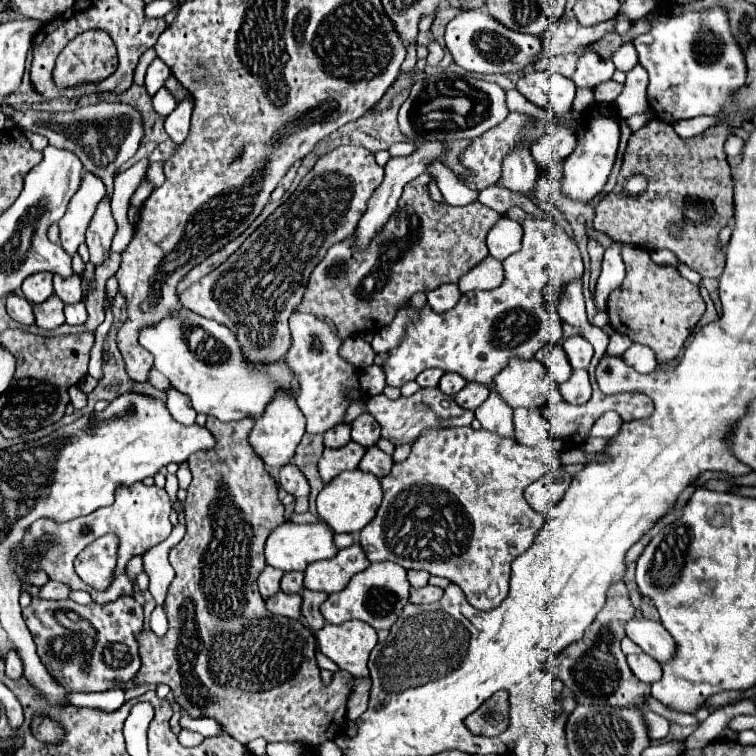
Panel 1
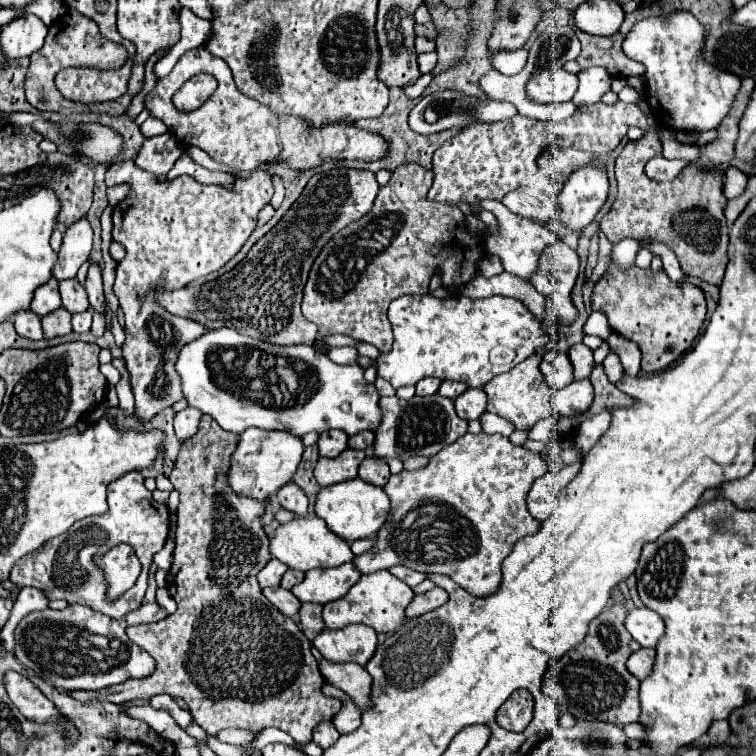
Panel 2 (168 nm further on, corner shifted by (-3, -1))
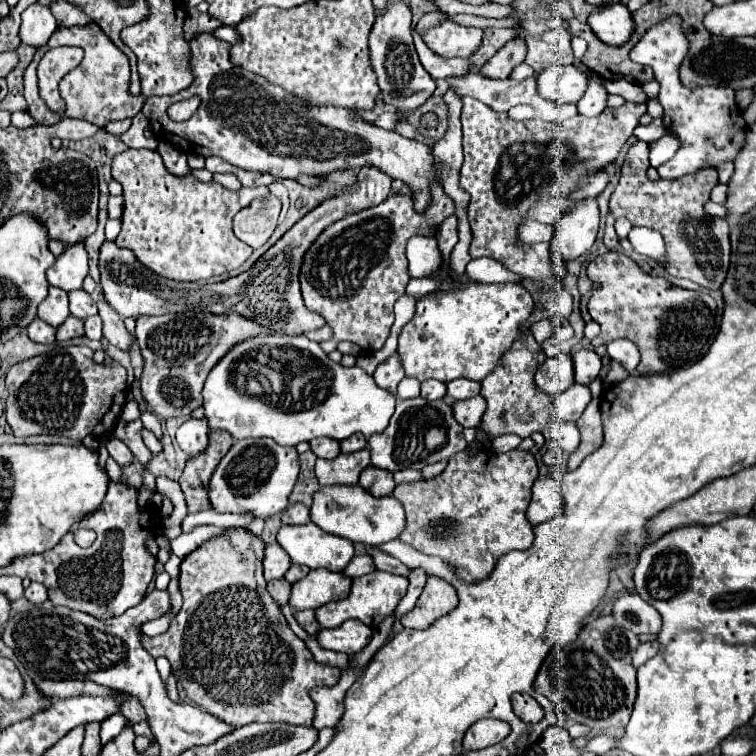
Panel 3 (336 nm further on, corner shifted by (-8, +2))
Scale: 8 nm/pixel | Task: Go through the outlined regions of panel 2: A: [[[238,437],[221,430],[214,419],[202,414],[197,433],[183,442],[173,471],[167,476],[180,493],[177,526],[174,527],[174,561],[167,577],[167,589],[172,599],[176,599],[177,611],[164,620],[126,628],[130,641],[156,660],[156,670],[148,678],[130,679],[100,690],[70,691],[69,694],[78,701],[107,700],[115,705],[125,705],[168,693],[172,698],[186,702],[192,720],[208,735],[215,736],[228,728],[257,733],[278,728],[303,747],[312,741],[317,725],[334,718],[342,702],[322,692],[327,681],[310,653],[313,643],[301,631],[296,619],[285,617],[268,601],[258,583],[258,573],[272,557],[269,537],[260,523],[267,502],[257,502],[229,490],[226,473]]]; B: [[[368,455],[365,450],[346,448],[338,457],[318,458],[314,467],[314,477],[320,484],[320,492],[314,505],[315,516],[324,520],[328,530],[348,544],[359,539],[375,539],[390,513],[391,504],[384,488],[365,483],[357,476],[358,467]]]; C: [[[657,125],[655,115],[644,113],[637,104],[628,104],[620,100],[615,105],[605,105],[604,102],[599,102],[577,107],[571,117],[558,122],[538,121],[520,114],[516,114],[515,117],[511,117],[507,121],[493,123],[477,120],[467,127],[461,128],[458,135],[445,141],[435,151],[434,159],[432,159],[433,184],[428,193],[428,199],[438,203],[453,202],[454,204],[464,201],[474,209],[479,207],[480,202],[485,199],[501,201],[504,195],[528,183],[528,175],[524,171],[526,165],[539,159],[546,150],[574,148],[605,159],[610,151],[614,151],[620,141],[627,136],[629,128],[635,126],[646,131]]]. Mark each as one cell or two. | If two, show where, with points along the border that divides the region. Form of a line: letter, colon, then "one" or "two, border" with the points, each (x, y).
A: one
B: two, border (356, 475), (354, 478), (349, 478), (346, 481), (320, 488)
C: one

